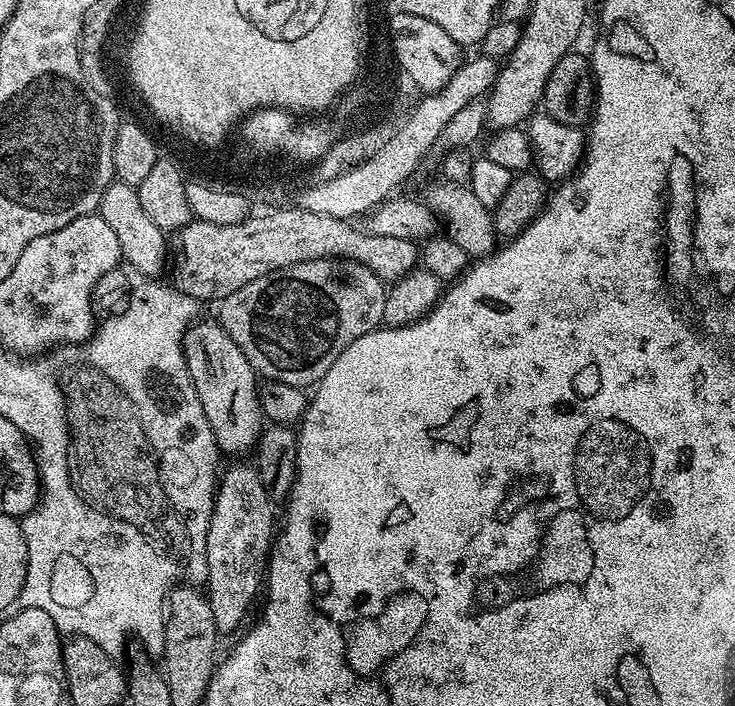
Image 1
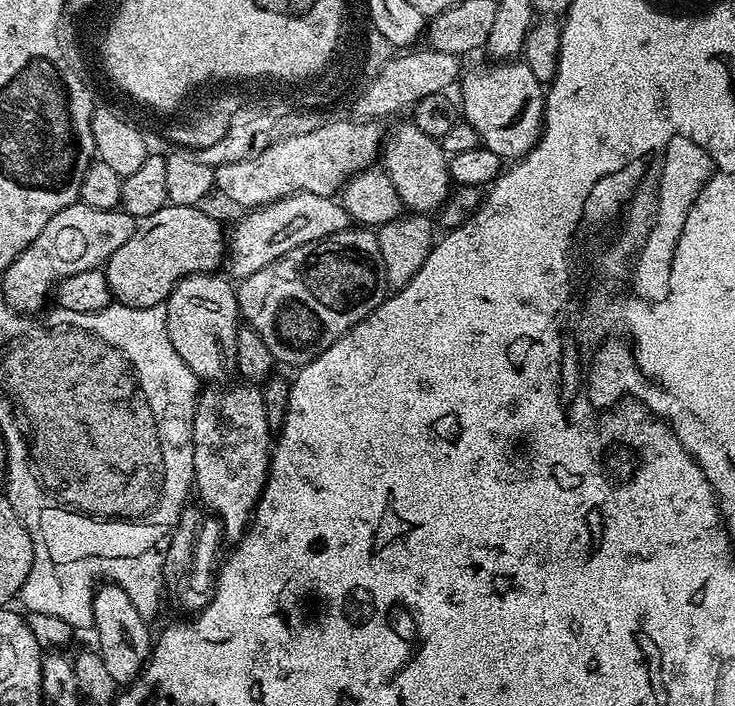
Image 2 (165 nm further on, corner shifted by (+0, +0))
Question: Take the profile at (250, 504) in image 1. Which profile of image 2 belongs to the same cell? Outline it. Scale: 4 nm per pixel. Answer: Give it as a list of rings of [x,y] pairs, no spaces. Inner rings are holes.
[[[248,382],[236,386],[208,386],[197,395],[192,445],[194,446],[193,483],[205,506],[221,523],[223,535],[238,540],[251,523],[256,503],[264,492],[268,470],[271,467],[272,429],[266,421],[263,391]]]

